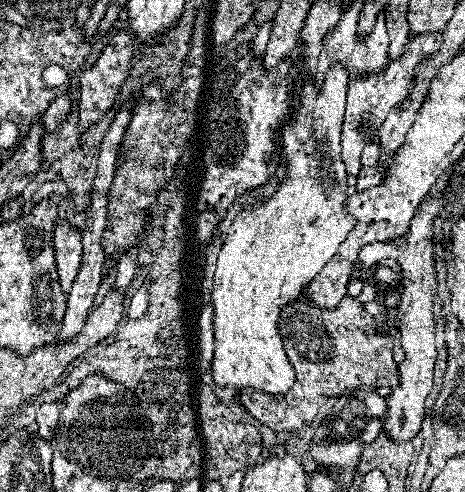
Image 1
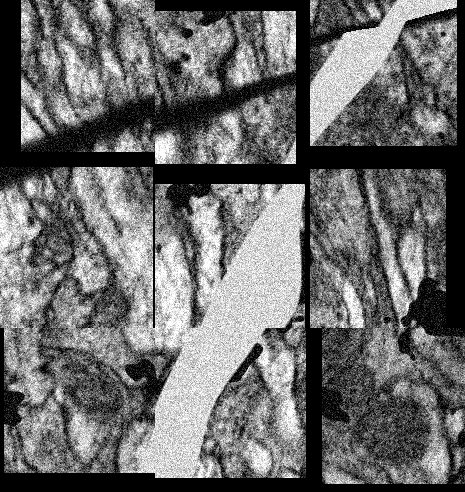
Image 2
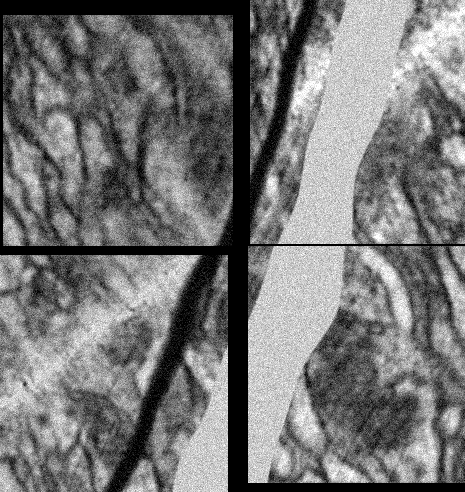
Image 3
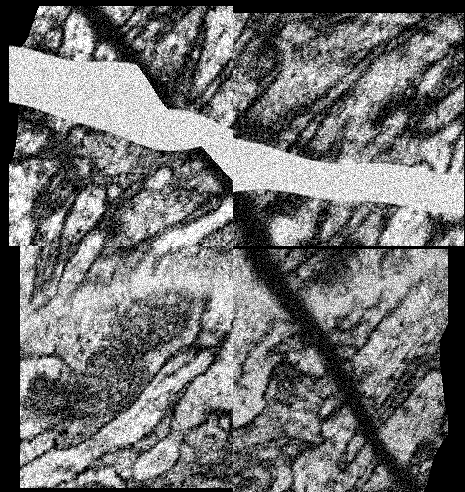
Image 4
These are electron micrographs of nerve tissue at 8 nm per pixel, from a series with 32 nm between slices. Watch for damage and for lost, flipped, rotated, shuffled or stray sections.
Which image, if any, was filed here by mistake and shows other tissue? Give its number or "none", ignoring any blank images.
none

